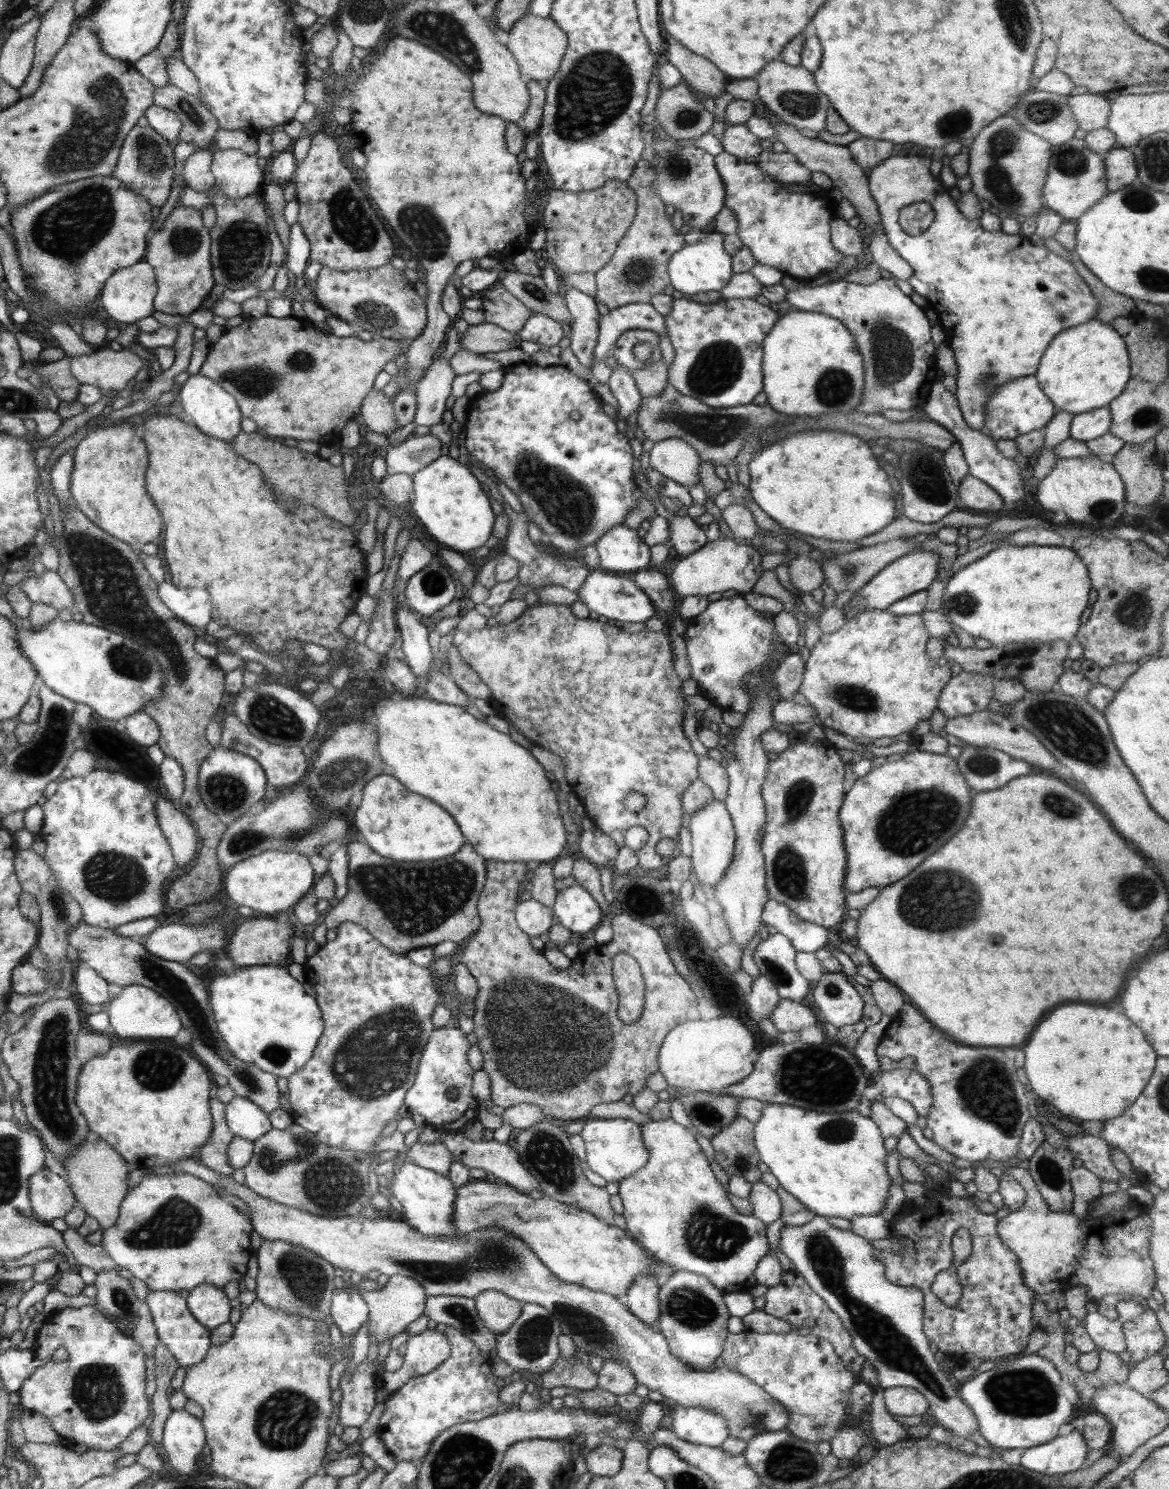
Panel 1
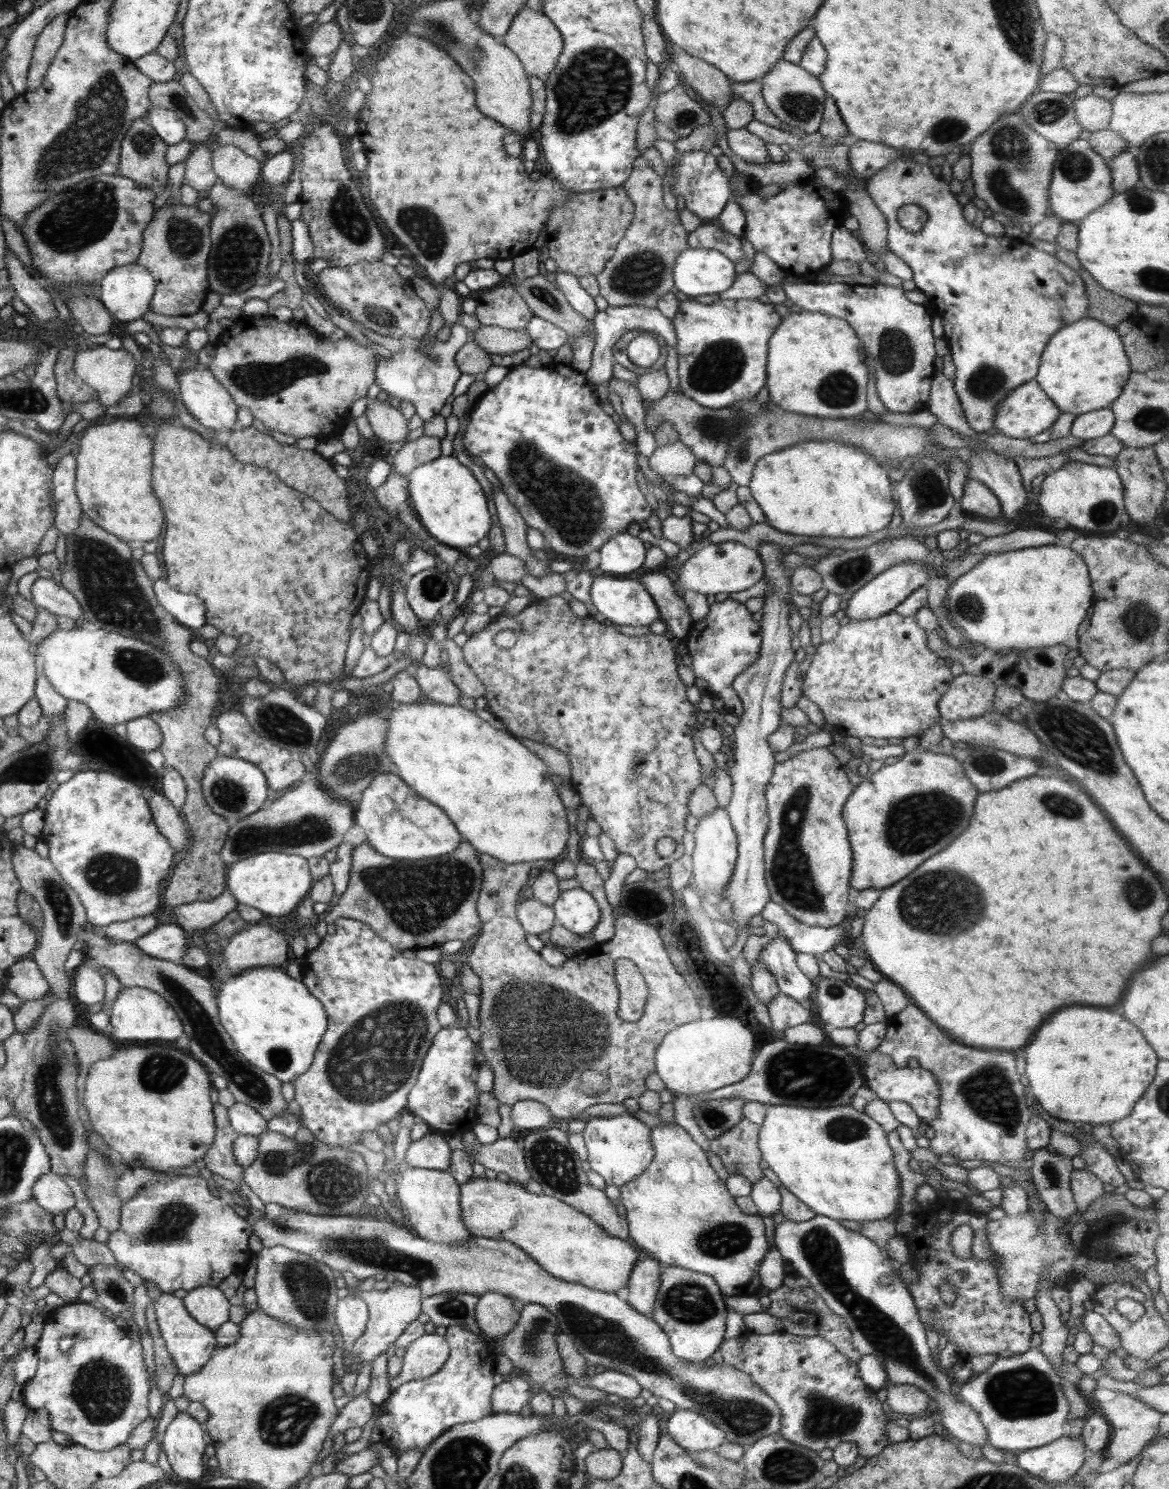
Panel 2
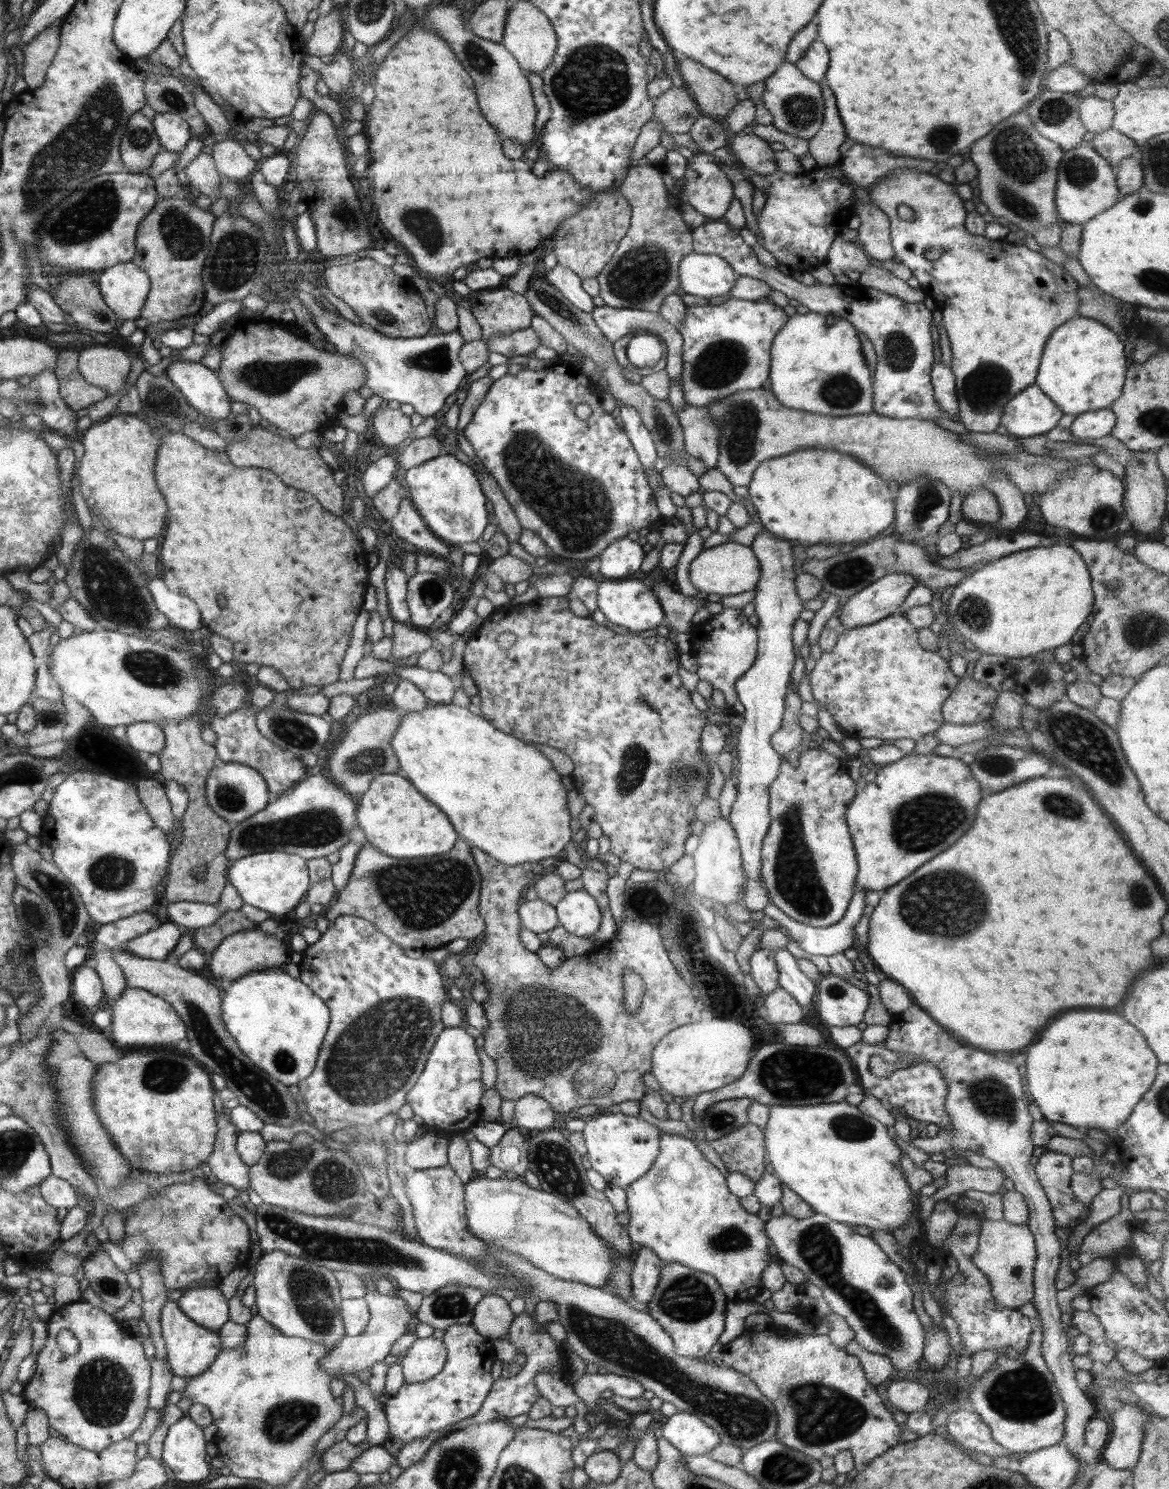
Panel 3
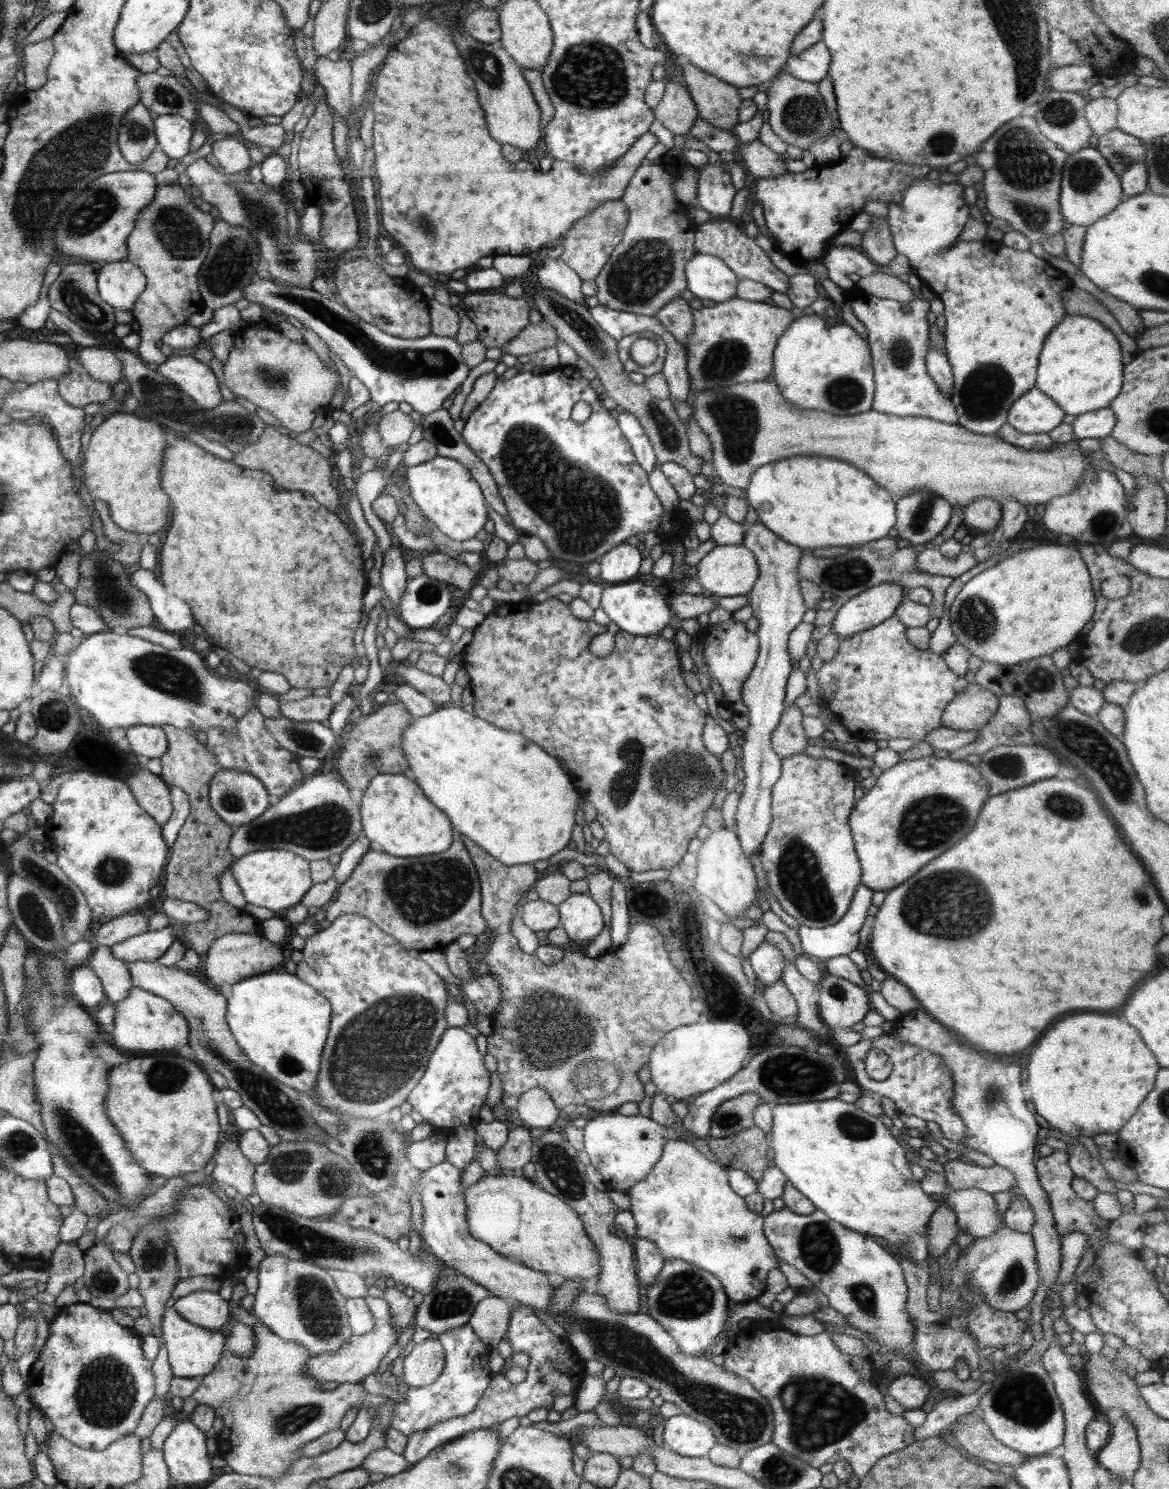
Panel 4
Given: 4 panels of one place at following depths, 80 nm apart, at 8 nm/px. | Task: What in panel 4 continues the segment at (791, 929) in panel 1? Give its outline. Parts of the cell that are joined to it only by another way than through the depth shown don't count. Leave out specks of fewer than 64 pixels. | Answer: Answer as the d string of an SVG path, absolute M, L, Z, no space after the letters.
M860 883L844 917L832 926L810 927L800 925L798 936L802 949L813 959L830 959L849 955L857 950L860 928L866 921L868 909L873 905L874 891Z

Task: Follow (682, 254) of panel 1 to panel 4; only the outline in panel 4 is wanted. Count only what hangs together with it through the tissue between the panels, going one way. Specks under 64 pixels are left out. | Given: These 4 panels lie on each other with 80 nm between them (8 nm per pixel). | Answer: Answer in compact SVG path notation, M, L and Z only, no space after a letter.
M698 253L686 263L688 290L708 303L722 303L737 296L737 274L720 258Z

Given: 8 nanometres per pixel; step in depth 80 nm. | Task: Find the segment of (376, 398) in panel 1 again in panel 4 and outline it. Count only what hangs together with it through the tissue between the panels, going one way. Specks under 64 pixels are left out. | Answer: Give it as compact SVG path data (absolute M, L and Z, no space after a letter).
M400 409L390 413L378 415L377 429L382 438L382 444L387 447L394 447L407 442L415 429L416 424Z

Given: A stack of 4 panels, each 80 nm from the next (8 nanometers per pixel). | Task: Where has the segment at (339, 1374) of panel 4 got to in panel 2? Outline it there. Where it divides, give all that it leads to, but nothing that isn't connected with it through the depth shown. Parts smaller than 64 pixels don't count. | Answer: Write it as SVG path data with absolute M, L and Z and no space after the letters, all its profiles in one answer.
M390 1279L389 1287L384 1292L351 1289L351 1294L362 1298L367 1304L369 1321L363 1334L353 1342L351 1350L353 1358L350 1358L349 1361L356 1358L362 1363L367 1360L374 1361L377 1356L388 1350L388 1346L396 1341L408 1324L423 1318L421 1302L424 1296L416 1283L412 1286L404 1286L399 1280Z

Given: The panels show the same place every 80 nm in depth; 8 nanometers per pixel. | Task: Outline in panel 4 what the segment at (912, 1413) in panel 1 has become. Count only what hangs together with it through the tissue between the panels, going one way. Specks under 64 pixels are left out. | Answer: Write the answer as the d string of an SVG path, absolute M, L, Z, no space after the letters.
M902 1375L895 1379L887 1390L906 1410L921 1409L930 1394L928 1383L912 1375Z

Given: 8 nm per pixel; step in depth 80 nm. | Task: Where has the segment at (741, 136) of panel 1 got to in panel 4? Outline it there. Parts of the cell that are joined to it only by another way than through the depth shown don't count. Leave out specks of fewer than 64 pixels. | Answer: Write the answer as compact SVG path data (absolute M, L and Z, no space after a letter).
M758 138L747 144L739 143L735 156L752 179L774 178L789 172L782 156L761 143Z

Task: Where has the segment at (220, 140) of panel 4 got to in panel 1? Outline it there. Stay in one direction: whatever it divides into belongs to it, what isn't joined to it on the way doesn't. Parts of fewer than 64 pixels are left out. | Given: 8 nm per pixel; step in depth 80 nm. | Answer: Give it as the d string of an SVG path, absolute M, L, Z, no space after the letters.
M212 148L212 153L211 171L215 176L213 190L221 195L240 200L267 181L264 163L257 155L248 156L233 148Z

